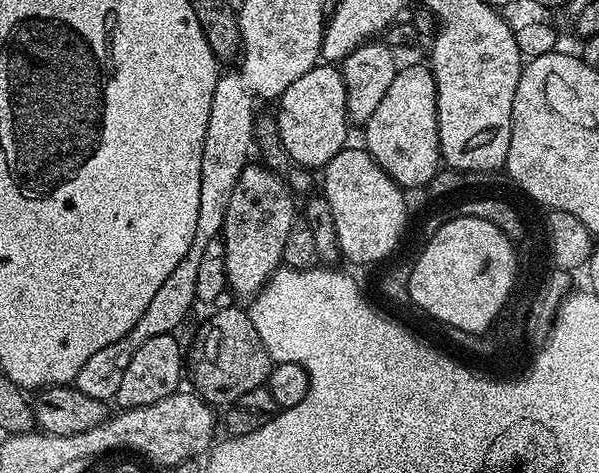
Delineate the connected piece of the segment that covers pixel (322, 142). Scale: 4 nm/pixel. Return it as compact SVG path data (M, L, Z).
M319 62L277 98L279 140L287 156L303 168L322 169L342 148L348 147L347 91L343 73L334 63Z

